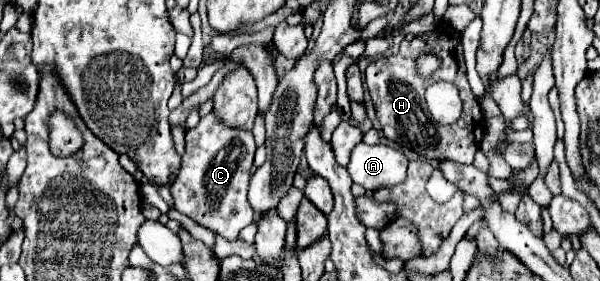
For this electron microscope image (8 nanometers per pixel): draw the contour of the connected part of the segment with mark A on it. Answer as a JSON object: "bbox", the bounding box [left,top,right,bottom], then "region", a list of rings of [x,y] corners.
{"bbox":[347,142,407,192],"region":[[[359,142],[351,152],[351,162],[347,172],[355,184],[361,184],[367,192],[397,186],[407,176],[407,156],[397,148],[377,144],[369,146]]]}

